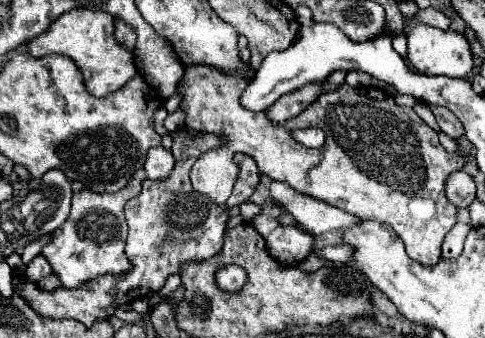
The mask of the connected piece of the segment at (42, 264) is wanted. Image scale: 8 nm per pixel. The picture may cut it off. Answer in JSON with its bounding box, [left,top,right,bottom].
[25,254,51,282]

